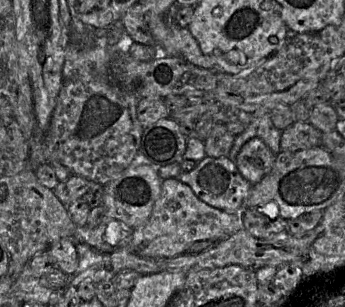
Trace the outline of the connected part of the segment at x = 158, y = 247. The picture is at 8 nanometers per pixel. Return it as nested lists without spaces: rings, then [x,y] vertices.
[[[164,179],[151,216],[133,233],[132,247],[142,257],[172,258],[187,252],[197,241],[218,242],[240,229],[242,229],[240,212],[226,212],[212,207],[201,201],[188,185],[178,179]]]

